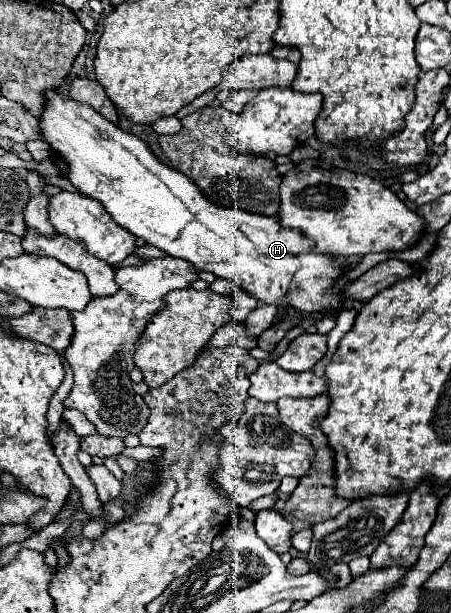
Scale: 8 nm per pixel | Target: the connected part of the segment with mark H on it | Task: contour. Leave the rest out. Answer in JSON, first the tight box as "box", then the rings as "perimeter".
{"box":[40,92,346,312],"perimeter":[[[46,92],[46,110],[40,118],[40,128],[44,140],[50,148],[66,160],[70,172],[68,180],[84,194],[94,200],[100,200],[114,222],[132,232],[136,238],[142,238],[146,244],[168,252],[174,258],[184,258],[194,264],[196,270],[206,270],[218,278],[228,278],[238,284],[240,290],[246,290],[256,300],[264,304],[290,304],[296,310],[304,312],[322,312],[326,308],[342,308],[340,294],[332,290],[336,278],[346,270],[344,260],[334,256],[324,256],[312,252],[310,240],[306,240],[298,230],[280,228],[276,218],[258,216],[250,212],[240,212],[236,208],[220,208],[206,200],[198,186],[190,182],[182,172],[158,162],[150,148],[136,136],[120,130],[116,124],[98,116],[88,104],[76,102],[62,96],[60,92]]]}

